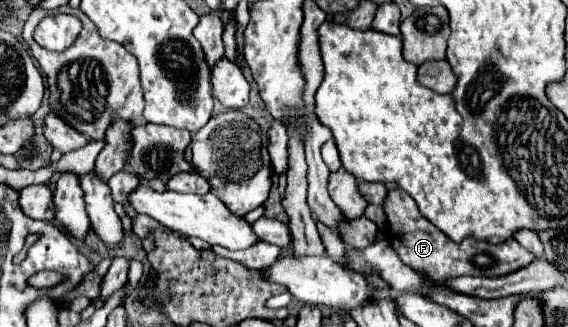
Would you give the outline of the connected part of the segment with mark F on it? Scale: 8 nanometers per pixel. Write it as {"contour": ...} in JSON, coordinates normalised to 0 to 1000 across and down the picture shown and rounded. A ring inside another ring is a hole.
{"contour":[[[685,584],[681,615],[674,621],[681,676],[685,676],[685,725],[688,749],[706,786],[713,810],[720,810],[731,829],[748,835],[755,853],[766,859],[783,859],[790,847],[805,841],[829,841],[829,847],[886,847],[893,835],[907,835],[921,817],[928,817],[942,786],[921,761],[910,737],[893,737],[886,749],[864,749],[854,737],[836,737],[836,731],[819,731],[812,743],[794,737],[787,719],[780,719],[759,676],[752,676],[731,615],[706,584]]]}

